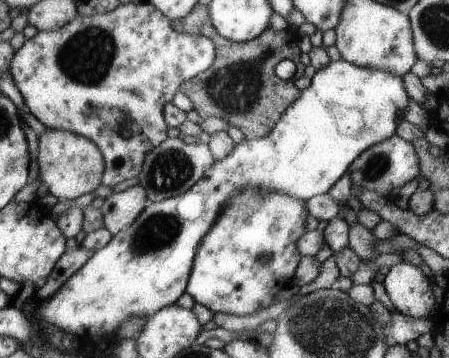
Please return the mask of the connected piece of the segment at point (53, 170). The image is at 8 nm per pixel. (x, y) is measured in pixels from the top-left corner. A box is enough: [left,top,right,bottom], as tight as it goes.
[39,129,105,200]

